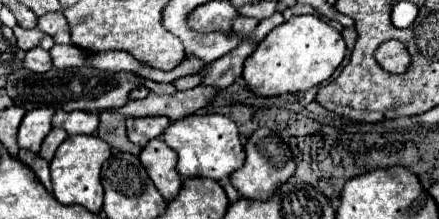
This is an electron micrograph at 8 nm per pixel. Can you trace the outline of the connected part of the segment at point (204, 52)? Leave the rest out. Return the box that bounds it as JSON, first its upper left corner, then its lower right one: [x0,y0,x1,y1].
[174,24,242,64]

